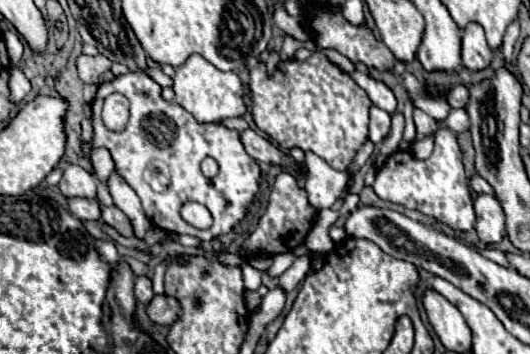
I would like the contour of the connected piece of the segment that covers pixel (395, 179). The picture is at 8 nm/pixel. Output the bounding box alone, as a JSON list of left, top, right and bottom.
[372,128,476,231]

